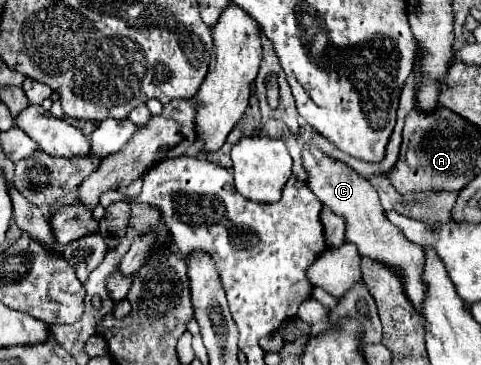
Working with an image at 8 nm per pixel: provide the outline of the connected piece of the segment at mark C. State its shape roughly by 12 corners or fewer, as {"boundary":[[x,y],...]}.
{"boundary":[[304,146],[310,190],[346,220],[360,256],[392,268],[422,312],[424,248],[384,216],[378,192]]}

